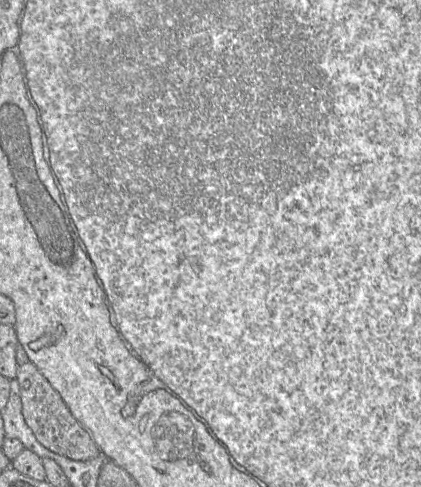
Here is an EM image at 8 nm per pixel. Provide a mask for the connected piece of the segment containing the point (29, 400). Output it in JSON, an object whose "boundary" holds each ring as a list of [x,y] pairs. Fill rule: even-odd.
{"boundary":[[[29,361],[17,368],[22,414],[36,439],[48,450],[72,460],[87,461],[100,454],[90,432],[72,415],[60,394]]]}

